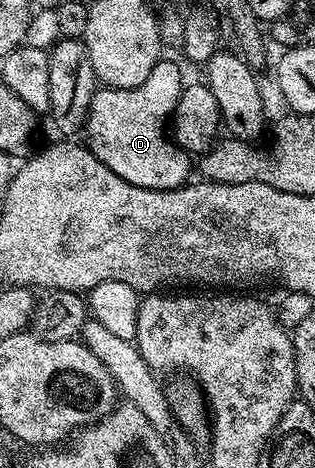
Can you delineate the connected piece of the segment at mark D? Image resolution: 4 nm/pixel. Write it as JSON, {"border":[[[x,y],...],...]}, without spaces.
{"border":[[[168,58],[160,59],[157,66],[153,66],[153,74],[141,82],[141,86],[132,88],[108,88],[96,87],[91,105],[87,108],[87,123],[85,125],[86,147],[92,154],[113,174],[125,178],[133,186],[141,186],[149,190],[173,190],[184,187],[188,183],[187,175],[193,172],[193,160],[188,153],[184,152],[174,139],[169,135],[169,117],[173,111],[173,105],[179,100],[179,95],[185,87],[185,79],[179,73],[179,68]]]}

